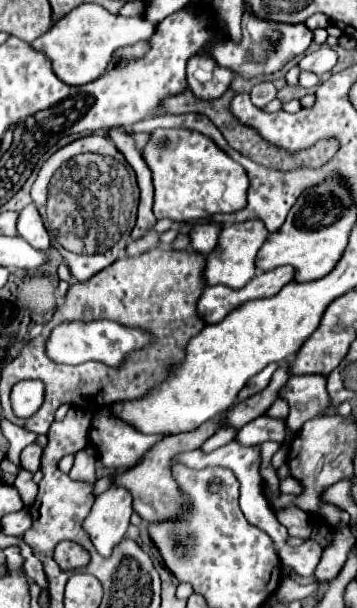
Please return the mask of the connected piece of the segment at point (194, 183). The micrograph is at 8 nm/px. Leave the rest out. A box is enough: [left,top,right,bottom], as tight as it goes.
[143,128,247,222]

